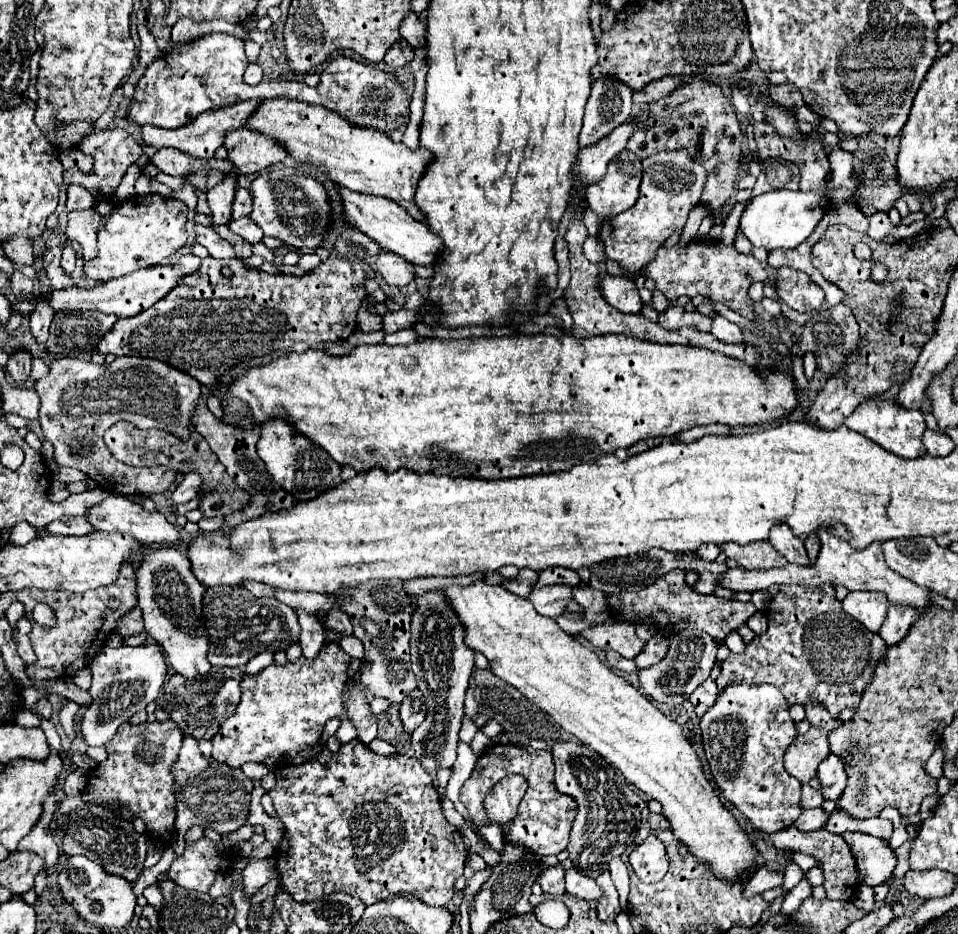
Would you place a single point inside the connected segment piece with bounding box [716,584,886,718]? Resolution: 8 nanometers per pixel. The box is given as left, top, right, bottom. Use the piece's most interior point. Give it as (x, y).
(813, 651)

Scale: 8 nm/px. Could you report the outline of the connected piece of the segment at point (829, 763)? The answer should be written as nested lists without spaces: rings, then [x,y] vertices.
[[[828,754],[824,762],[818,766],[818,780],[822,784],[822,796],[830,800],[838,800],[844,792],[848,776],[844,774],[844,762],[838,754]]]

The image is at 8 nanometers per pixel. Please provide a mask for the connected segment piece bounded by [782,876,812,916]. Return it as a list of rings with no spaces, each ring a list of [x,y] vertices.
[[[804,876],[804,878],[802,878],[802,882],[800,882],[798,886],[794,886],[794,888],[786,894],[784,904],[782,904],[782,914],[784,914],[784,916],[794,914],[796,910],[800,910],[802,902],[804,902],[806,898],[810,898],[810,896],[812,896],[812,886],[808,886],[806,876]]]

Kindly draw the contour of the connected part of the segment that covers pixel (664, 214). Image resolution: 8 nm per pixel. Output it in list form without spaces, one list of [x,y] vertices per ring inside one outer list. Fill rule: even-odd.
[[[686,150],[674,152],[658,152],[644,160],[644,174],[640,184],[638,202],[608,220],[606,230],[600,232],[600,238],[606,248],[606,260],[614,260],[626,274],[638,274],[652,258],[656,258],[656,250],[664,244],[668,236],[680,232],[686,224],[690,210],[698,204],[704,188],[704,168],[688,156]]]

